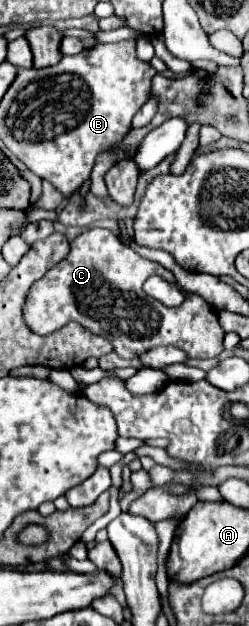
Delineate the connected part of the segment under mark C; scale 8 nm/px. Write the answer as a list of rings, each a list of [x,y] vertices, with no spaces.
[[[87,229],[71,241],[69,255],[31,287],[23,309],[25,323],[29,323],[33,333],[49,335],[69,321],[79,321],[89,331],[109,339],[115,353],[125,359],[133,359],[159,345],[175,345],[183,349],[189,359],[217,357],[223,351],[221,343],[225,335],[217,309],[199,295],[189,295],[179,307],[165,307],[157,299],[149,299],[143,283],[151,275],[173,283],[173,275],[169,275],[165,267],[125,247],[115,233],[107,229]]]

